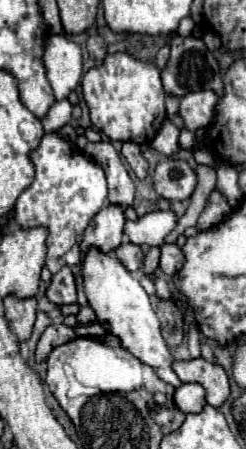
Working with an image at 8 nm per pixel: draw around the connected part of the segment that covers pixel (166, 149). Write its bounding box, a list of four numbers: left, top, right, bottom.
[151,119,180,156]

